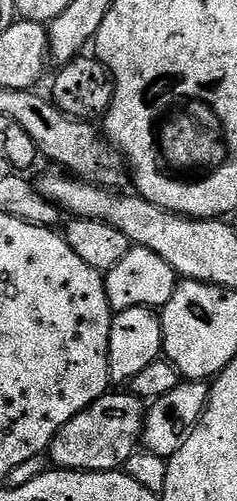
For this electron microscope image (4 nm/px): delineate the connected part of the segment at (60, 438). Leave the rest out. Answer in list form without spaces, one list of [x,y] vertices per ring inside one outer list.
[[[107,394],[102,396],[92,406],[88,406],[72,422],[54,435],[54,441],[50,443],[48,449],[49,463],[55,469],[68,472],[117,472],[125,469],[126,463],[131,456],[139,451],[142,438],[142,423],[146,421],[146,408],[143,401],[137,395],[113,396]]]

